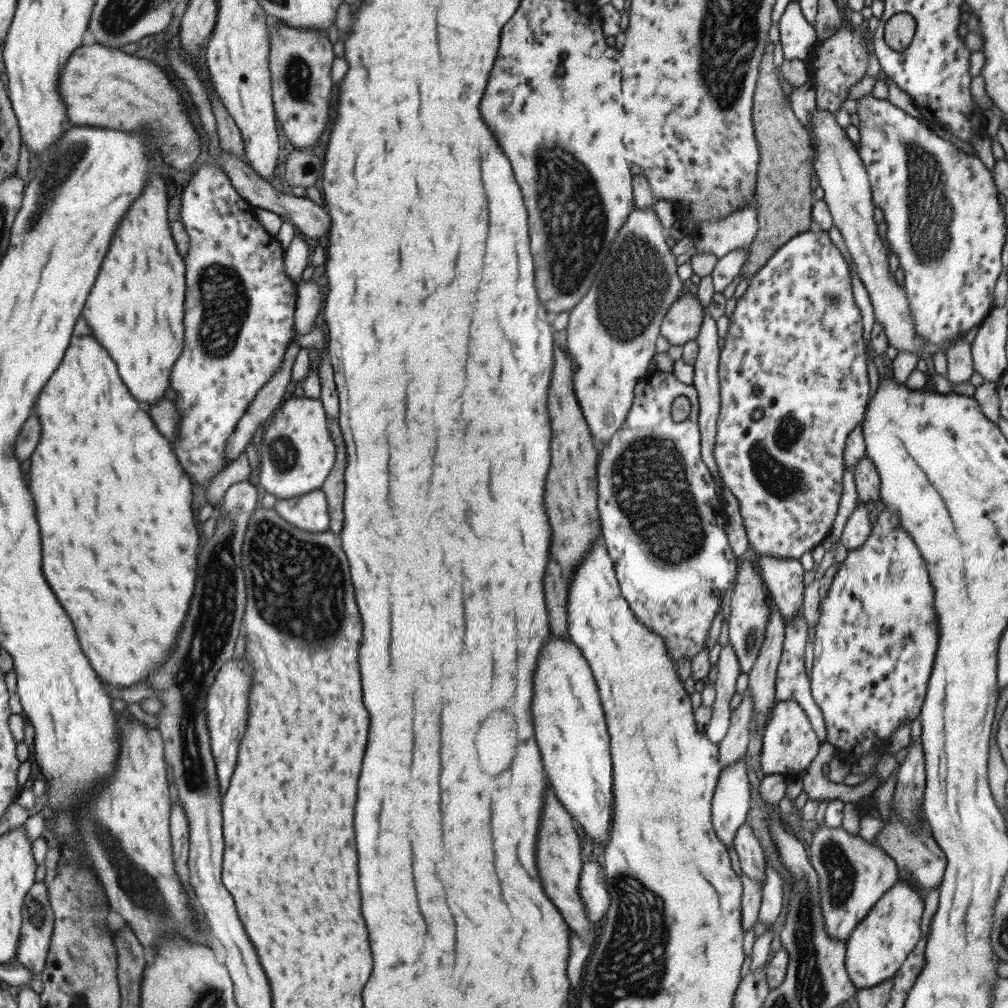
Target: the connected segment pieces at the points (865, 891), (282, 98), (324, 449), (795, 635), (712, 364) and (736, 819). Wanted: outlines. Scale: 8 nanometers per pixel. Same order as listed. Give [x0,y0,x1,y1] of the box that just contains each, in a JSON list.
[[809,827,898,943],[268,21,333,149],[257,395,335,499],[775,604,826,743],[691,313,719,478],[710,756,749,848]]

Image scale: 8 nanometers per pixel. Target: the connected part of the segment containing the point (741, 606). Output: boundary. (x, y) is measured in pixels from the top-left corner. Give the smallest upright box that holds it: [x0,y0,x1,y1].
[726,557,769,674]

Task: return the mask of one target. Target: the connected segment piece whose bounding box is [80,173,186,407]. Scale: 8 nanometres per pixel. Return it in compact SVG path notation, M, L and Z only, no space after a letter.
M147 173L141 195L115 226L115 236L80 314L116 364L126 389L144 407L163 399L184 339L184 262L171 237L163 190L161 176Z

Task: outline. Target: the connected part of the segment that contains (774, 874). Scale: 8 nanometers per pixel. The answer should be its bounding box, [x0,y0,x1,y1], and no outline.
[757,865,783,930]

